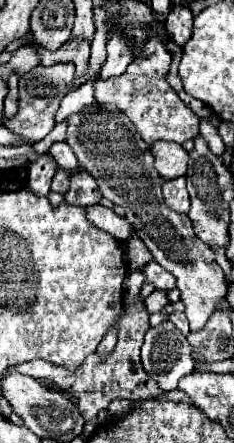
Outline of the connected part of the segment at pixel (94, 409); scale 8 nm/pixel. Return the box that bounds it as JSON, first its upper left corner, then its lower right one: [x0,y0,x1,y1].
[17,271,167,421]

